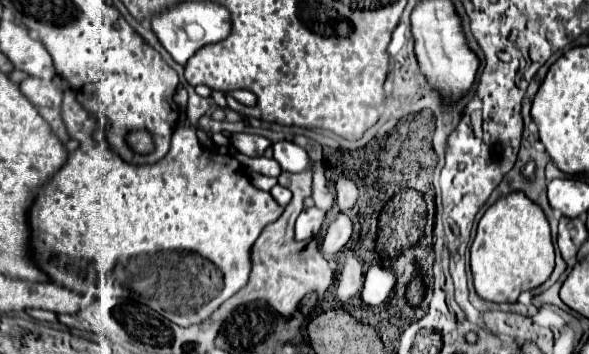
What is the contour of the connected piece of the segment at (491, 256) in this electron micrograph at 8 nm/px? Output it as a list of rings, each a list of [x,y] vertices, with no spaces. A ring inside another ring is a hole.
[[[509,193],[507,197],[501,197],[485,211],[485,215],[481,217],[477,225],[477,235],[471,245],[471,261],[469,261],[473,285],[481,299],[487,299],[493,303],[515,303],[519,293],[535,289],[549,279],[555,265],[553,261],[555,261],[555,251],[553,251],[547,217],[537,203],[525,197],[525,193]]]

